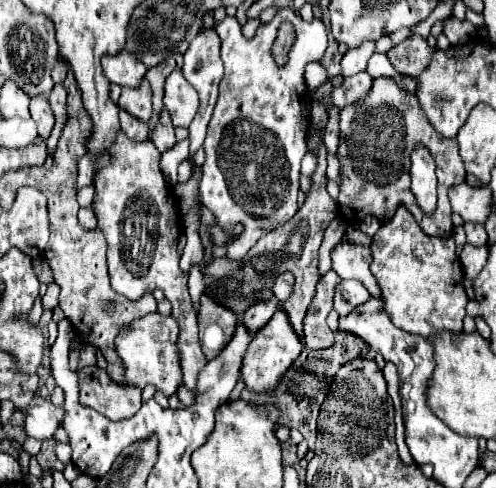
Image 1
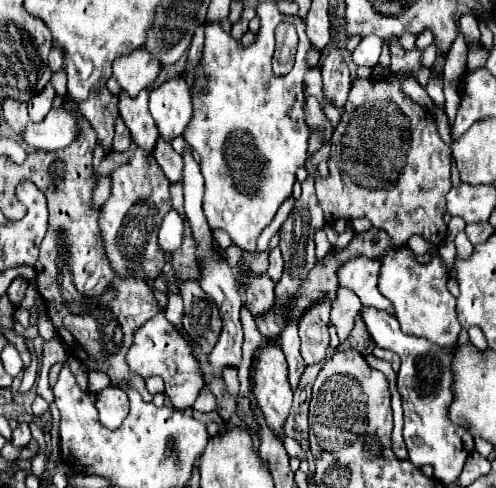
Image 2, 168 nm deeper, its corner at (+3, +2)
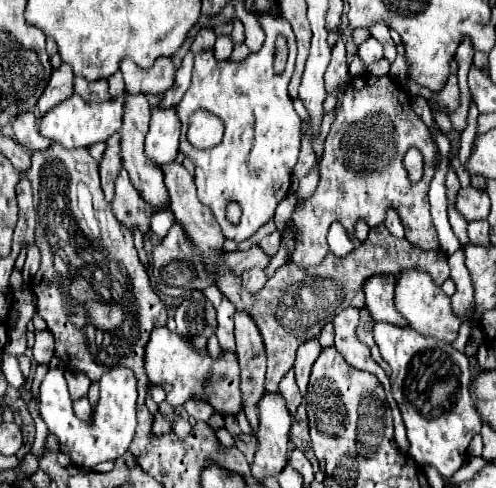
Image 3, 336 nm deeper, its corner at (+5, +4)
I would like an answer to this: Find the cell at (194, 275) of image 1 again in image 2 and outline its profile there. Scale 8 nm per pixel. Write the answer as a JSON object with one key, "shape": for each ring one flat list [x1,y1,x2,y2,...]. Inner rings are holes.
{"shape":[[171,210,161,224,159,230,159,244,163,250,179,250,183,244,183,216,177,210]]}

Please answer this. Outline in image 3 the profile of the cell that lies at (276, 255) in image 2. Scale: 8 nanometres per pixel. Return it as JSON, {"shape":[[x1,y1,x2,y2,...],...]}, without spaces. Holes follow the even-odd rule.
{"shape":[[273,232,273,234,265,236,263,240,259,240,259,246,261,246,261,248,265,250,265,254,269,254,269,256,273,256,273,254,277,252,279,244,281,244,281,234,279,234,279,232]]}

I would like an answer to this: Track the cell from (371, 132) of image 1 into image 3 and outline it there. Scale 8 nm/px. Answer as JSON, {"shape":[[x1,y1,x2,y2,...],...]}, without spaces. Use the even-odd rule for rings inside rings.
{"shape":[[363,74,363,78,353,78,345,88,341,108,325,138,325,154,319,164,319,186,309,200,293,210,291,216,295,226,293,264,309,268,323,262,329,252,327,232,333,222,343,224,347,236,353,238,357,220,365,220,373,228,383,222,385,212,391,206,397,208,407,232,405,238,413,246,423,250,439,248,427,200,427,190,435,174,435,144,431,142,429,128,413,112,411,104,399,102,399,96,407,94,389,76,379,78],[413,146,425,160,425,174,417,184,413,184,403,170,403,154]]}

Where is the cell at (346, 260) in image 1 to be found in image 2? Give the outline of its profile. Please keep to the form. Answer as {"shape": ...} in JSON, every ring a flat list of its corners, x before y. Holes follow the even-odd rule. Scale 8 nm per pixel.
{"shape":[[367,256,349,258,337,270,339,286,351,288,361,298,363,306,393,312,391,302,377,290,377,276,379,276,379,260,371,260]]}

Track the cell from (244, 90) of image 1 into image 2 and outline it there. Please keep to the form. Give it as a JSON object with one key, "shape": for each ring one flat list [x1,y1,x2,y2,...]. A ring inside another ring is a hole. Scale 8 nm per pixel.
{"shape":[[263,2,257,8,261,18,261,28,251,46,243,46,239,40,229,36,219,22,209,22,205,28,205,50,201,58,201,76,199,86,205,94,193,94,193,118,185,130,185,140,201,156,201,172,205,178,205,198,203,210,211,228,225,230,233,244,255,252,257,238,267,228,277,214,279,206,291,196,295,184,295,172,305,164,305,150,309,140,309,128,305,124,305,84,303,76,307,68,307,54,315,46,311,44,305,22,299,16,281,14,275,2],[279,22,293,22,299,34,299,50,295,56,295,66,285,76,275,76,271,70,273,56,273,30]]}

